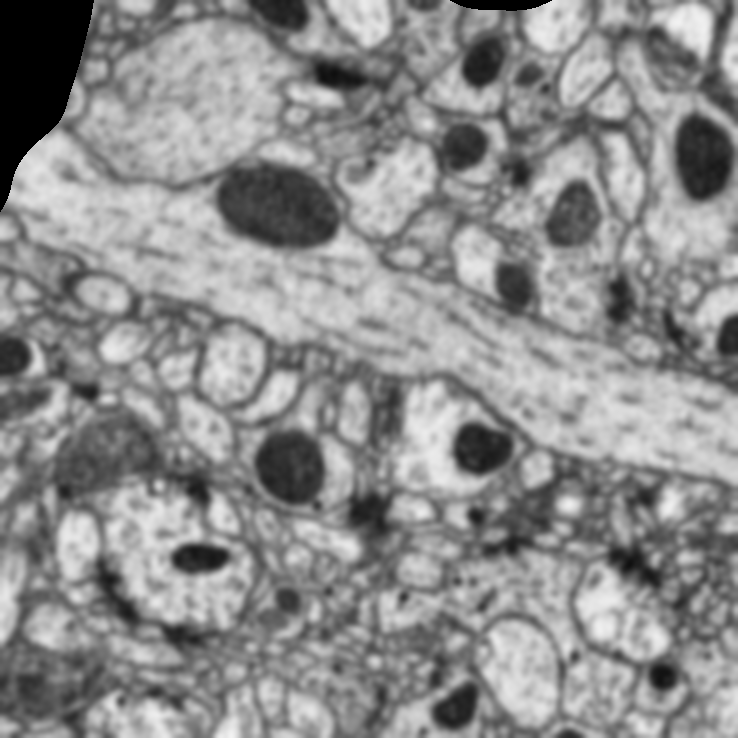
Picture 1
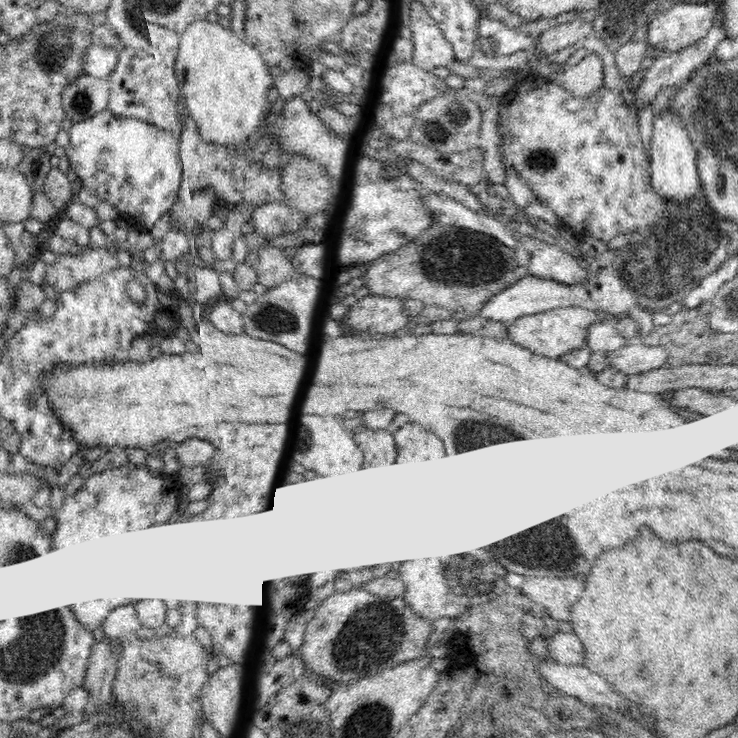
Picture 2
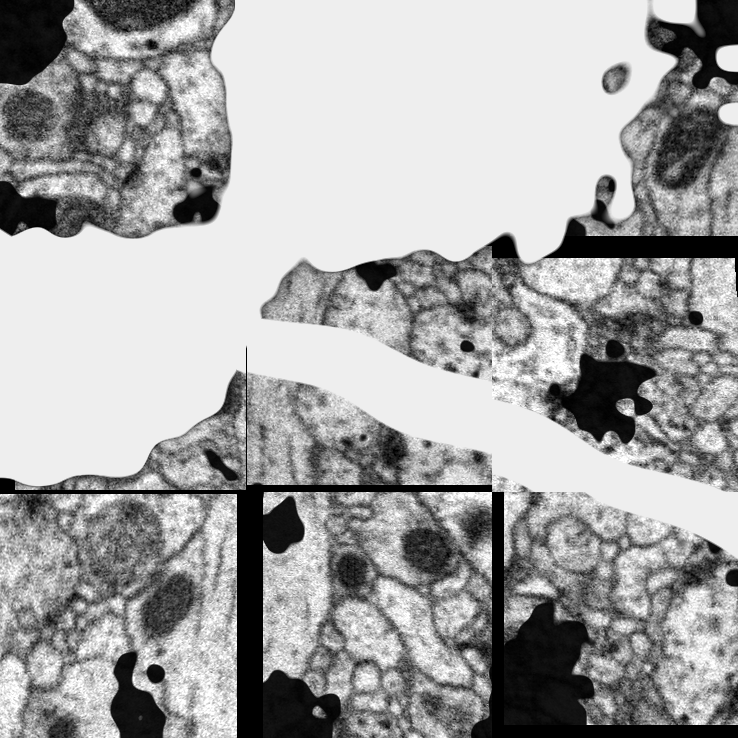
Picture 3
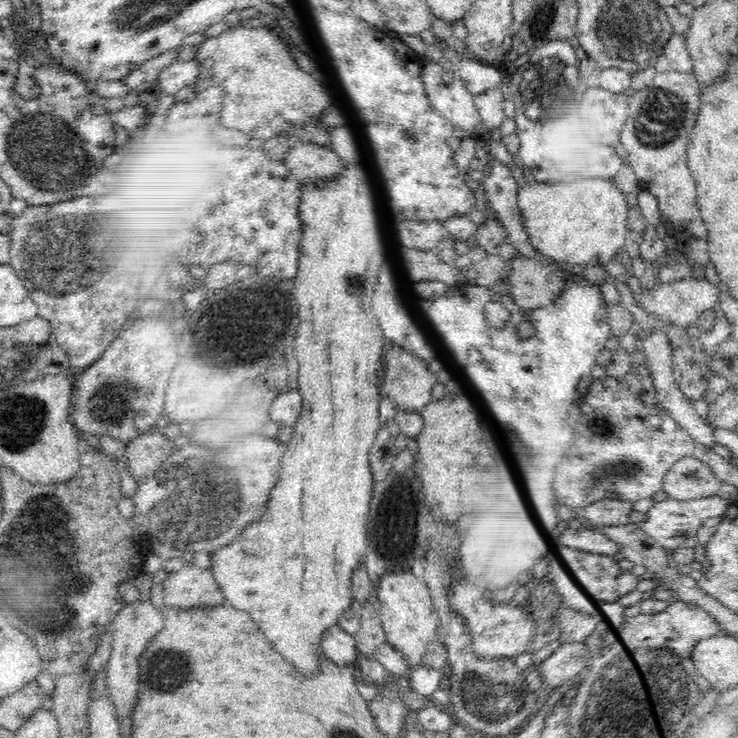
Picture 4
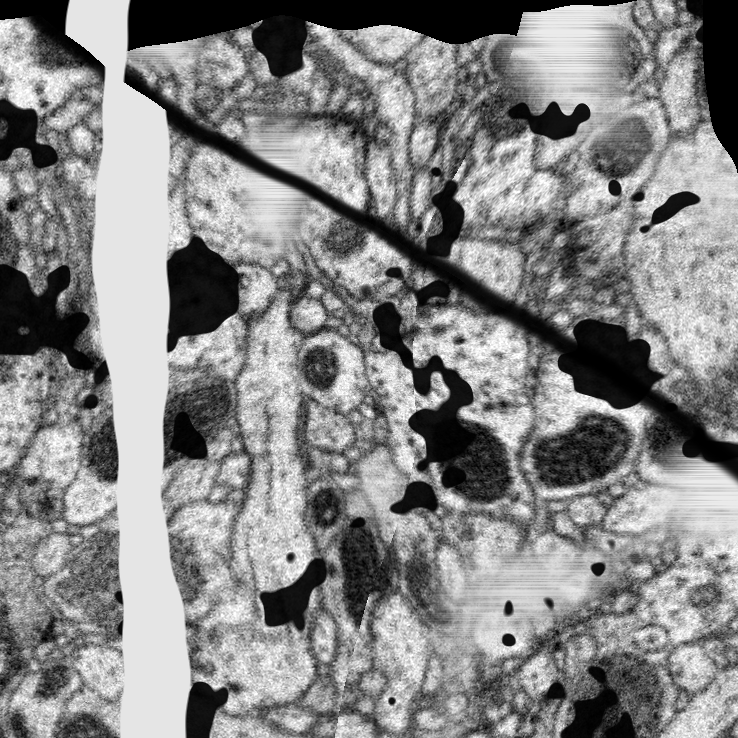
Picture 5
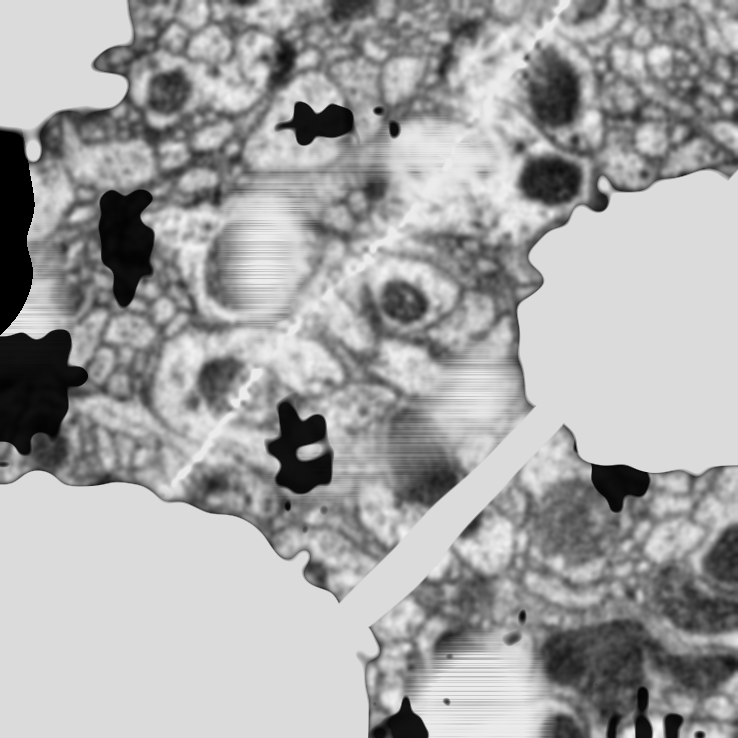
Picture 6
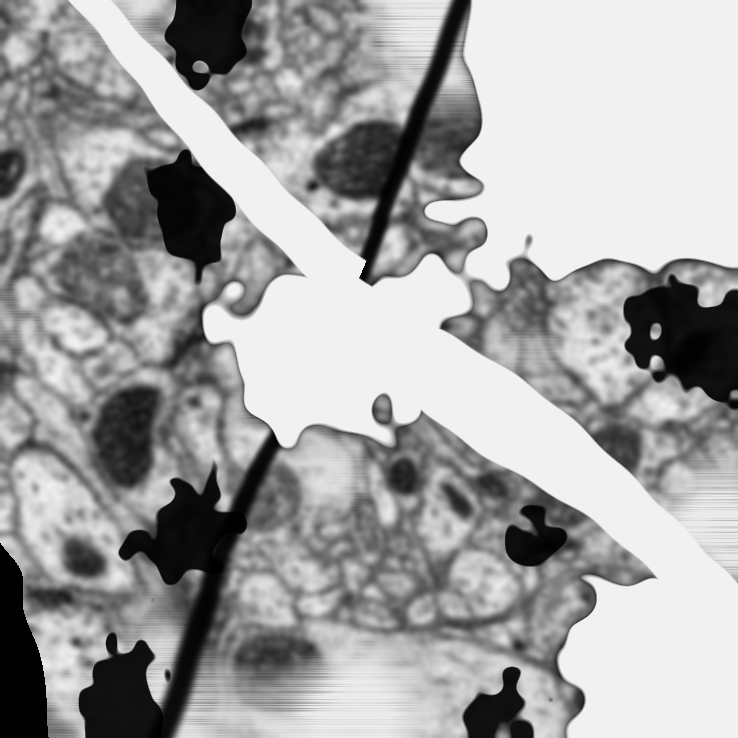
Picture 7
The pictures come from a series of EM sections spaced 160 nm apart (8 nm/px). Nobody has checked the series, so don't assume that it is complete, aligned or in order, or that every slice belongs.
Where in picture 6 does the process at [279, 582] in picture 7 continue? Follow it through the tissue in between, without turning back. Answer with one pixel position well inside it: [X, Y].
[670, 538]

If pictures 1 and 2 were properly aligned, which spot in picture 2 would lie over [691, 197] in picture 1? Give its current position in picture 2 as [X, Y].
[159, 688]

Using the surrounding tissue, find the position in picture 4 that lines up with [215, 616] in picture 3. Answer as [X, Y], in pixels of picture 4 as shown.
[284, 565]

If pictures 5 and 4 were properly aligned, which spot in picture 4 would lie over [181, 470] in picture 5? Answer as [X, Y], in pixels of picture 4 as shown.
[246, 389]

